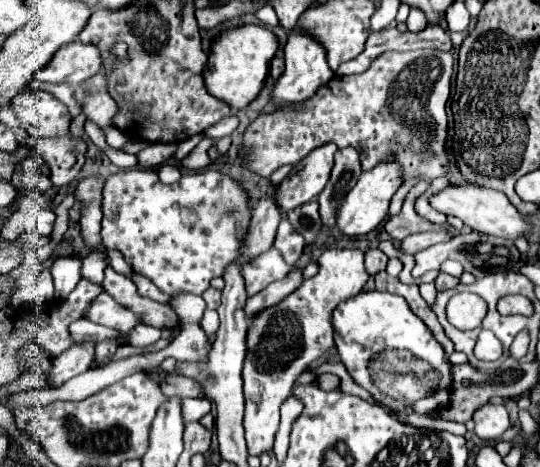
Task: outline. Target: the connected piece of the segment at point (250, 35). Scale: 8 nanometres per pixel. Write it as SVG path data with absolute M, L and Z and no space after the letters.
M236 26L224 30L220 36L214 38L210 52L208 52L208 62L204 64L204 84L206 90L214 96L220 98L222 102L228 102L228 106L236 112L244 108L250 100L254 100L264 86L264 80L268 76L268 66L270 60L274 58L278 50L278 40L276 36L264 28L264 26Z

